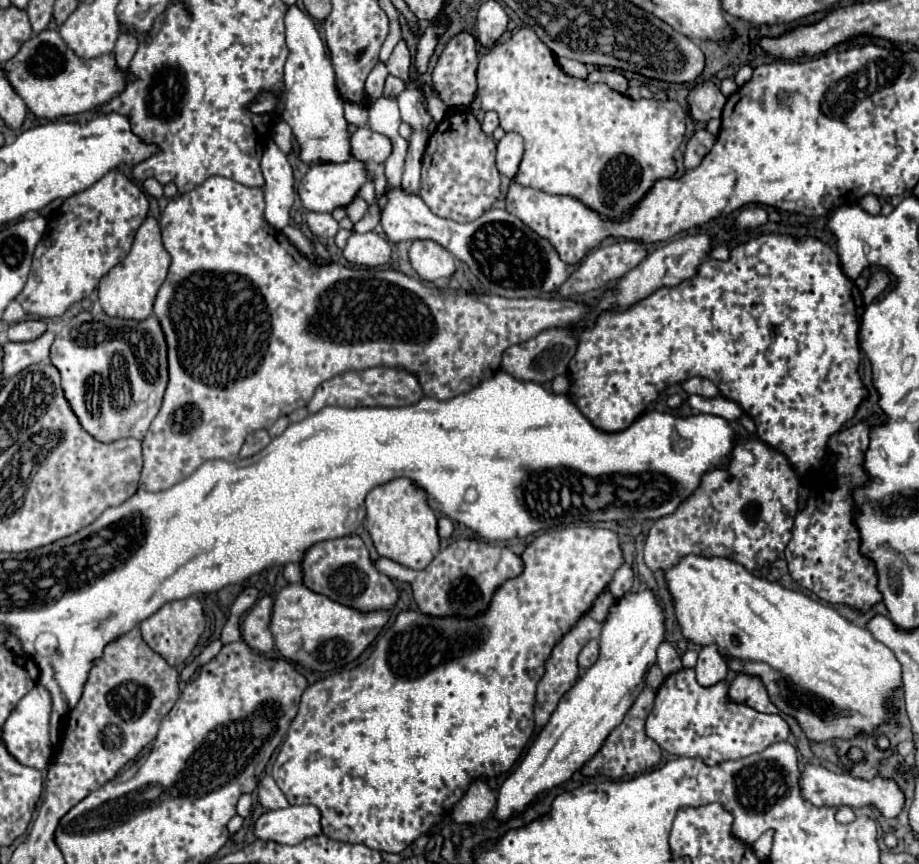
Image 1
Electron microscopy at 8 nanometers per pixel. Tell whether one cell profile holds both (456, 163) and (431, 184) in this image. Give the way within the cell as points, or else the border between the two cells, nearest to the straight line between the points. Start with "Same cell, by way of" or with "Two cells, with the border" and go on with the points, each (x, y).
Same cell, by way of (442, 187), (434, 179)

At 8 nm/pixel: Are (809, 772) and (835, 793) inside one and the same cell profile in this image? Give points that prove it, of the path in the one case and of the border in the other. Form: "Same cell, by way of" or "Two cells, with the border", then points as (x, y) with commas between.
Same cell, by way of (829, 787)

